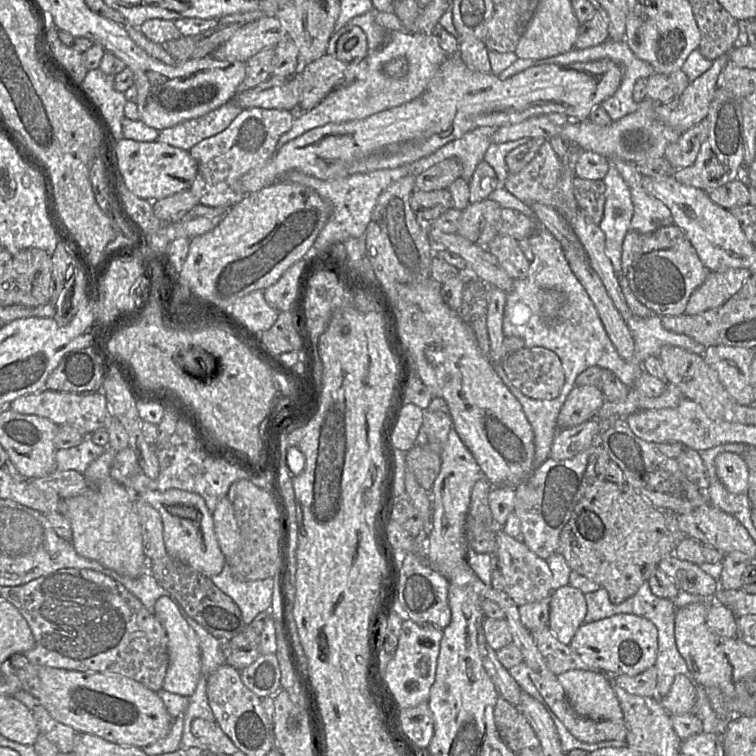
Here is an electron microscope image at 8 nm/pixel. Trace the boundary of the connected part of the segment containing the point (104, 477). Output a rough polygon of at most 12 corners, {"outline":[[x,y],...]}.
{"outline":[[106,448],[61,512],[82,557],[149,572],[135,495]]}

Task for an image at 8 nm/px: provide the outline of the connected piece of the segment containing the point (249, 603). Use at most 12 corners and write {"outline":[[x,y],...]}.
{"outline":[[226,563],[211,581],[245,625],[270,610],[273,578],[241,581]]}

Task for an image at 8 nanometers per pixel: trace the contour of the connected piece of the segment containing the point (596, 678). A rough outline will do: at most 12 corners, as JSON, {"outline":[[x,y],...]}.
{"outline":[[572,669],[557,678],[578,715],[623,719],[601,673]]}

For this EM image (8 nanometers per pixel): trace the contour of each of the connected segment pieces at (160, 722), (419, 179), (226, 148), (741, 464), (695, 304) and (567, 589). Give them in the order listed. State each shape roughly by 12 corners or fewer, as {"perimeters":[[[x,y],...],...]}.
{"perimeters":[[[39,667],[39,702],[78,733],[143,748],[171,716],[122,675]],[[449,158],[415,176],[414,189],[447,189],[462,164]],[[248,108],[189,150],[199,203],[231,208],[296,113]],[[739,454],[715,457],[720,483],[733,494],[747,493],[748,467]],[[748,269],[710,272],[685,314],[722,306],[751,278]],[[567,584],[550,594],[548,627],[569,644],[587,613]]]}

